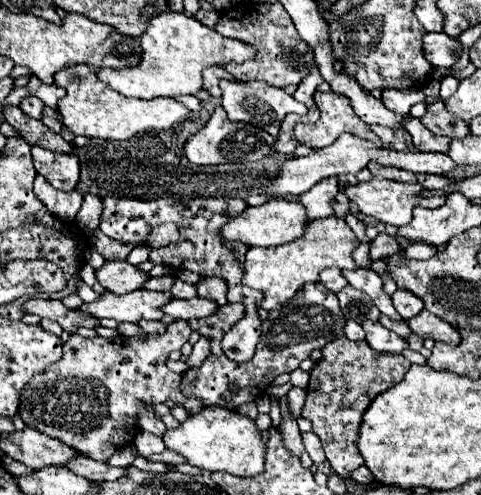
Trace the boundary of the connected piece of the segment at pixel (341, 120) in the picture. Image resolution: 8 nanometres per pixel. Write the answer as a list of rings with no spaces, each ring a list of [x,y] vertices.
[[[315,92],[317,108],[321,110],[321,118],[315,124],[297,124],[295,138],[299,144],[305,144],[309,148],[325,148],[333,144],[343,132],[351,132],[363,140],[371,140],[377,146],[381,146],[381,140],[371,132],[369,124],[363,120],[357,120],[353,116],[353,110],[341,96],[335,92]]]

